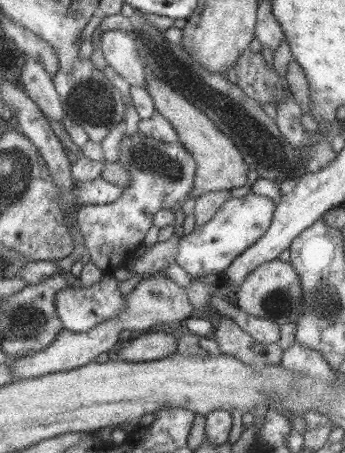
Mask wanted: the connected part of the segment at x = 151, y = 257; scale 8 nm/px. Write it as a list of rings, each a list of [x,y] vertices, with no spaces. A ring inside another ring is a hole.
[[[173,233],[164,242],[156,242],[140,257],[132,262],[132,275],[152,274],[160,272],[170,264],[174,264],[180,237]]]

